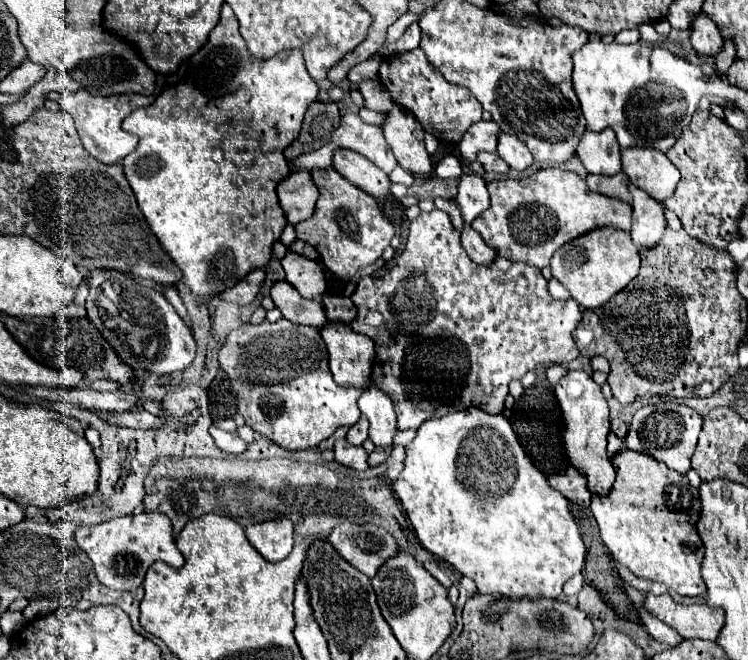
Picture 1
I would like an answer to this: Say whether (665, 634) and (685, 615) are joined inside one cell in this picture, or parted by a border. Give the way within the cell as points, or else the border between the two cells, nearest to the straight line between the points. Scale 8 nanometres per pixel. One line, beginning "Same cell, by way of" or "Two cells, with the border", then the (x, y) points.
Two cells, with the border (642, 606), (652, 616), (655, 616), (664, 624), (676, 630), (683, 639)

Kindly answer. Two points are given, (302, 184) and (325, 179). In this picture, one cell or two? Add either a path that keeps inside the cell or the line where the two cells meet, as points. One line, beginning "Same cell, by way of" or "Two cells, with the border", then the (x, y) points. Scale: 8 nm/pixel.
Two cells, with the border (295, 225), (314, 215), (319, 192), (318, 187), (313, 181), (311, 171)

